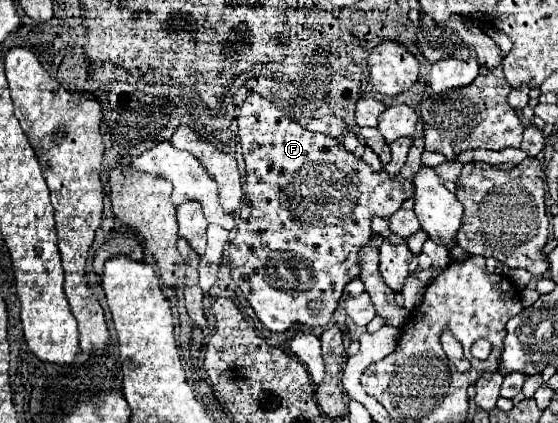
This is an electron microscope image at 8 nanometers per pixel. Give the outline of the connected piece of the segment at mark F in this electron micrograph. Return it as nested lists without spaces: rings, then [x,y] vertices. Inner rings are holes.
[[[267,88],[267,92],[251,92],[251,96],[247,96],[247,100],[243,100],[243,112],[239,112],[239,138],[241,138],[241,152],[243,152],[243,158],[245,158],[245,168],[243,168],[243,204],[239,204],[239,208],[235,210],[235,224],[237,224],[237,230],[235,230],[235,236],[229,240],[229,248],[227,248],[227,264],[231,268],[231,278],[237,282],[237,286],[241,288],[243,296],[247,298],[247,302],[273,302],[275,304],[269,304],[269,306],[253,306],[251,308],[255,310],[259,322],[271,330],[271,332],[287,332],[287,330],[297,330],[297,328],[317,328],[317,326],[327,326],[335,308],[337,308],[337,302],[343,294],[343,288],[353,282],[355,278],[359,278],[359,250],[365,248],[373,236],[373,230],[371,230],[371,220],[375,216],[379,218],[387,218],[391,216],[393,212],[397,212],[401,208],[401,204],[413,196],[413,184],[407,182],[405,178],[401,176],[395,176],[391,178],[385,170],[381,172],[373,172],[363,160],[355,158],[351,152],[345,150],[343,146],[343,136],[347,132],[347,124],[337,124],[337,120],[333,120],[333,116],[329,116],[329,112],[323,112],[321,110],[297,110],[297,102],[275,102],[271,104],[269,100],[271,96],[271,88]],[[285,294],[291,296],[291,302],[295,302],[295,306],[283,306],[285,304]]]

